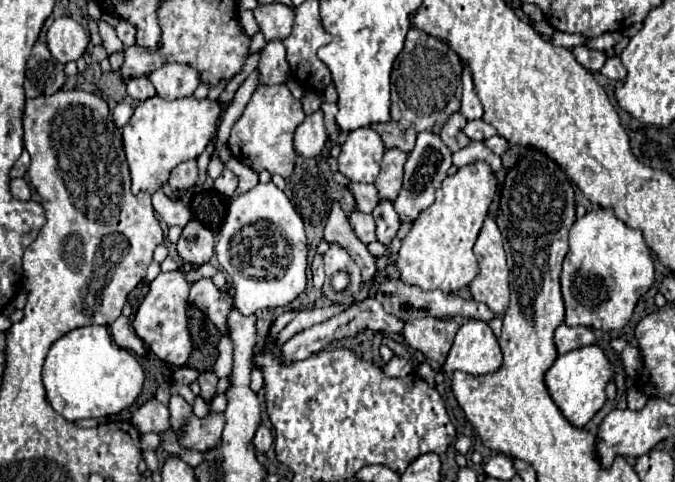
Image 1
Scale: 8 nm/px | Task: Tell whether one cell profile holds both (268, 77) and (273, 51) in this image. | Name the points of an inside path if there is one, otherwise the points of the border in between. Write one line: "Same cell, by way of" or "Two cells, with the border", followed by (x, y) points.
Same cell, by way of (268, 64)

